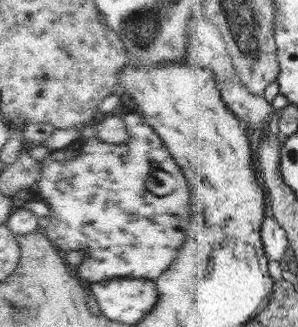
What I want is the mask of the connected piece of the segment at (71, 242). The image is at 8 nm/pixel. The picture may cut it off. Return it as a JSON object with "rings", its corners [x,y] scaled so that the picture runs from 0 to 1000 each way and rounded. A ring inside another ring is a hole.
{"rings":[[[463,343],[419,346],[413,361],[433,410],[423,434],[366,440],[319,416],[282,434],[252,431],[215,456],[178,459],[164,480],[131,498],[141,514],[124,563],[171,664],[168,685],[141,709],[215,777],[258,765],[285,774],[279,798],[245,829],[289,872],[393,847],[480,847],[520,859],[574,810],[574,792],[594,786],[621,737],[634,657],[648,657],[648,639],[634,639],[624,541],[537,413]],[[523,514],[574,529],[587,560],[574,596],[527,602],[487,569],[500,526]]]}

